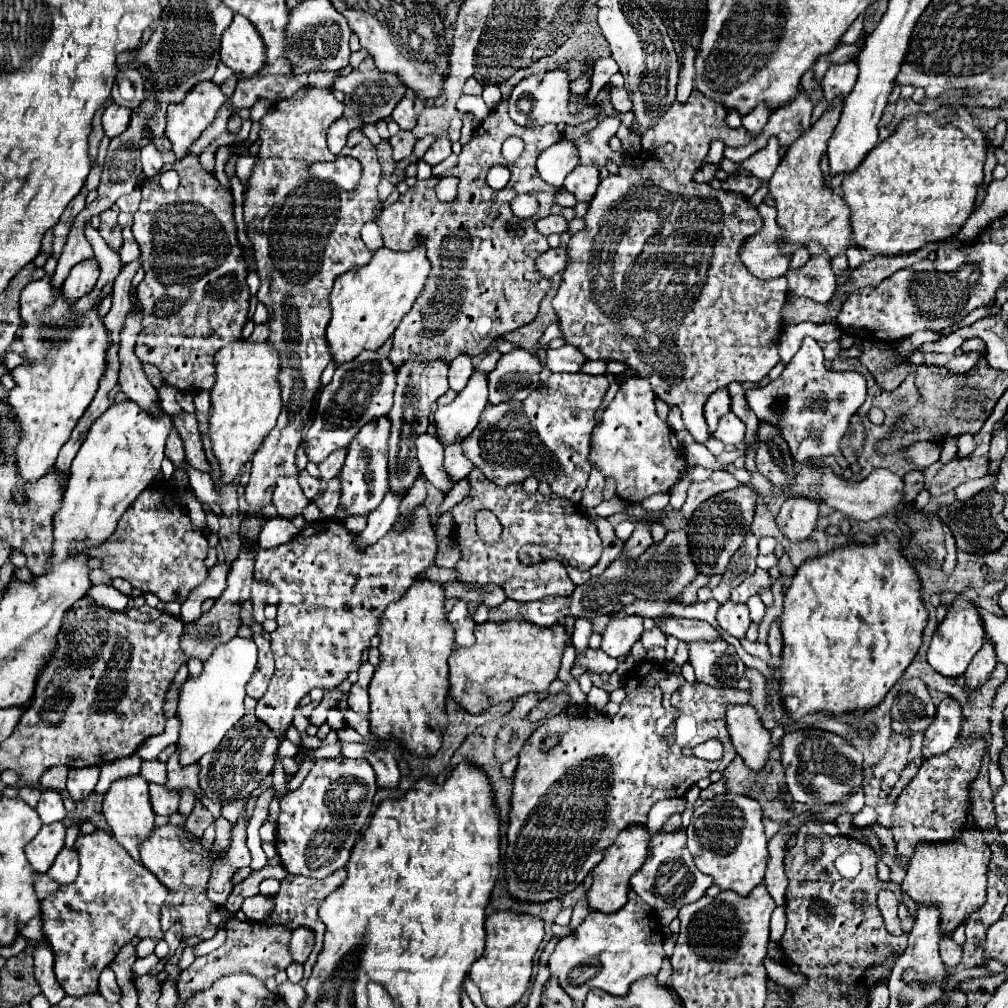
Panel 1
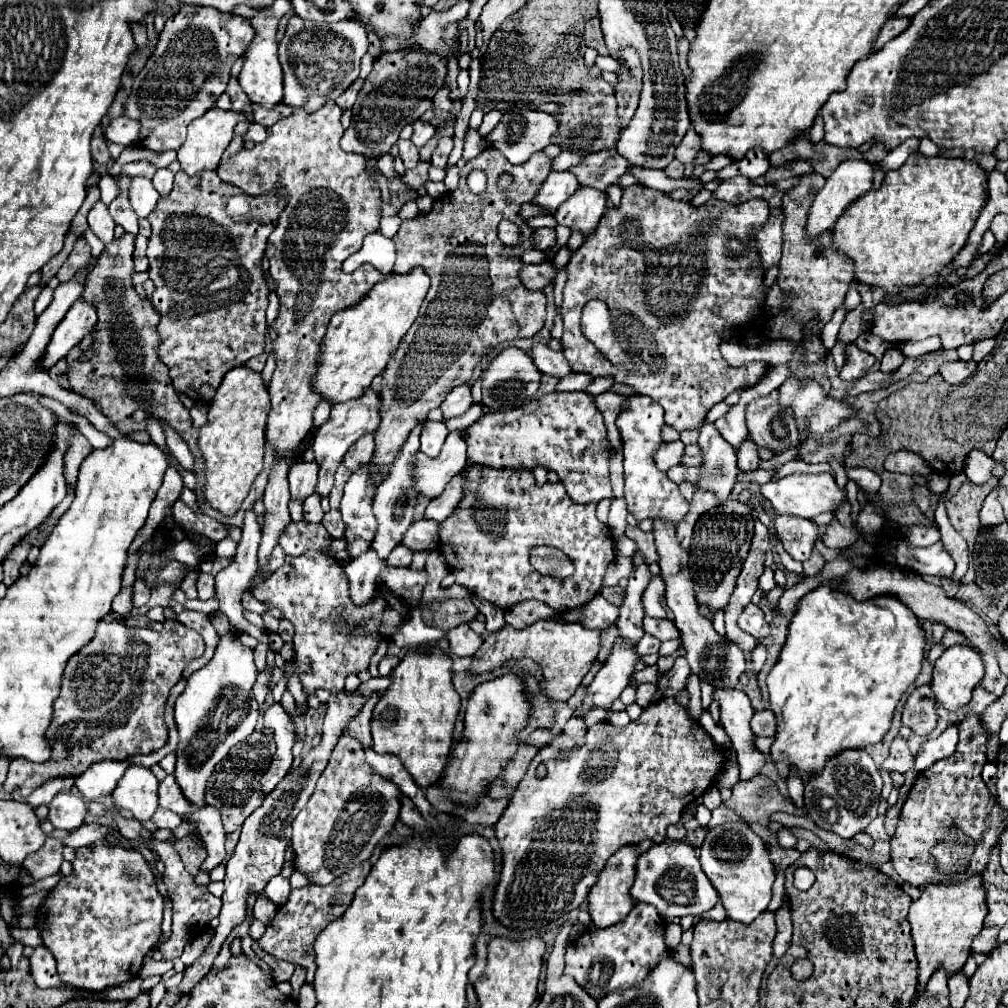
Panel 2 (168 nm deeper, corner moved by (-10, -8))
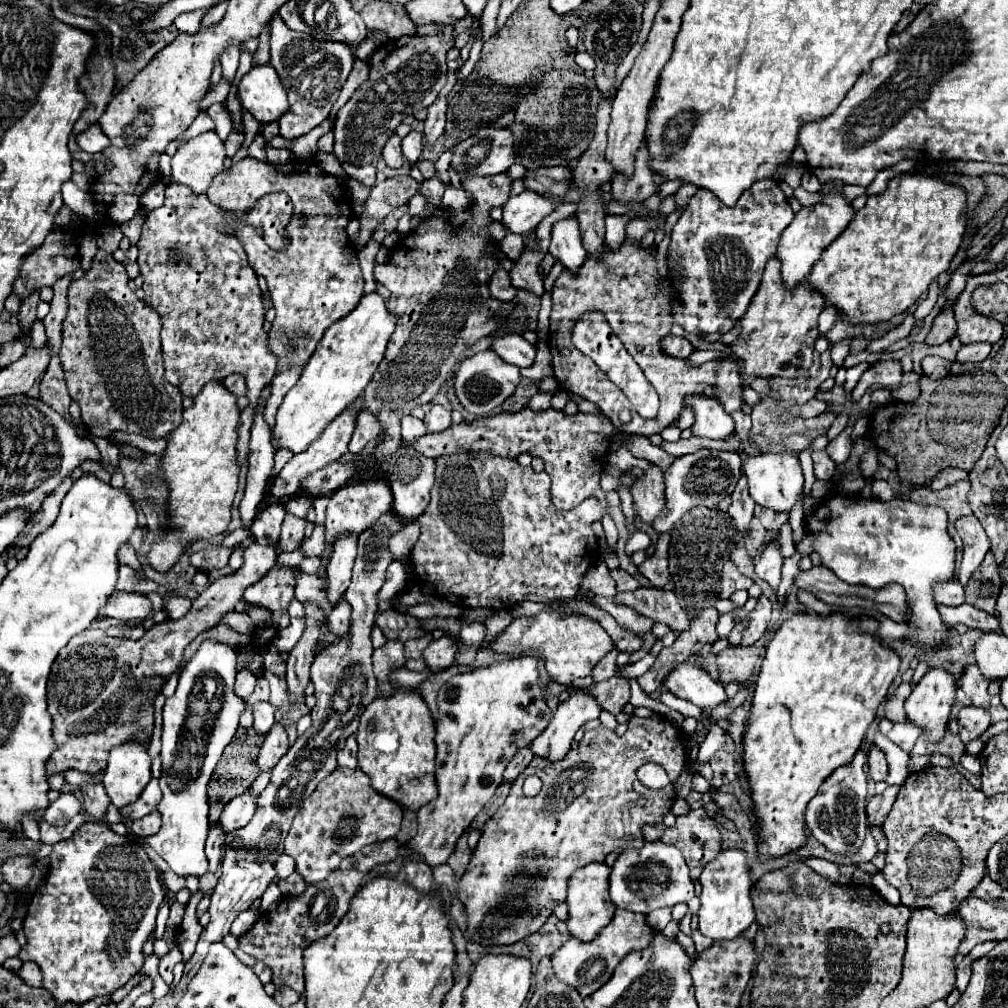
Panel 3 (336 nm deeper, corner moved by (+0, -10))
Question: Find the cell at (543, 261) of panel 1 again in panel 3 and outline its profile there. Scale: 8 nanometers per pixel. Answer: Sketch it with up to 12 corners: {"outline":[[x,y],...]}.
{"outline":[[493,272],[489,288],[491,296],[511,302],[517,288],[511,284],[509,272]]}

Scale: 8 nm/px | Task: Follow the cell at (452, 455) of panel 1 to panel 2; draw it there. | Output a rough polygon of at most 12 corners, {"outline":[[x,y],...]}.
{"outline":[[457,474],[443,494],[429,502],[425,520],[443,522],[463,498]]}

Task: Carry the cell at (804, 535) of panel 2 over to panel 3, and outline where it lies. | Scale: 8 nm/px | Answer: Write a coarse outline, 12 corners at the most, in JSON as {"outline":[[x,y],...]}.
{"outline":[[779,534],[755,562],[759,578],[777,590],[783,556]]}

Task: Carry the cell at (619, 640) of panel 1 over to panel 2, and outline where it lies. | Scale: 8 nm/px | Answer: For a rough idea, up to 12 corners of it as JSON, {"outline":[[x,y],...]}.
{"outline":[[617,638],[575,718],[611,710],[633,674],[635,646]]}

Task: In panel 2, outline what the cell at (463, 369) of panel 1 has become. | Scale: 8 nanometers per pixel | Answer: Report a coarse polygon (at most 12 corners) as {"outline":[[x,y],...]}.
{"outline":[[457,386],[439,408],[443,420],[471,408],[471,388]]}

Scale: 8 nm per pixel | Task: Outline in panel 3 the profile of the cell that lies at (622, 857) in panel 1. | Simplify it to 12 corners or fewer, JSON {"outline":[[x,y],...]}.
{"outline":[[605,862],[569,880],[567,928],[589,942],[615,912]]}

